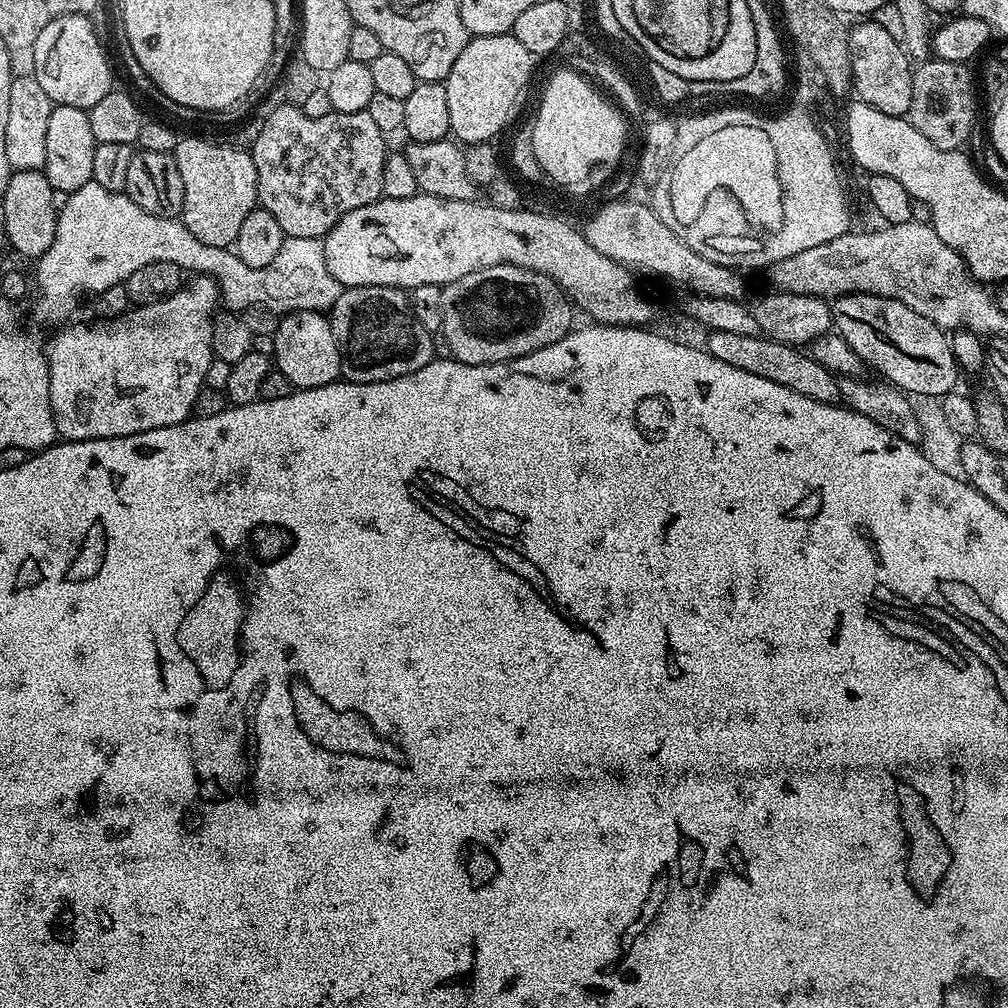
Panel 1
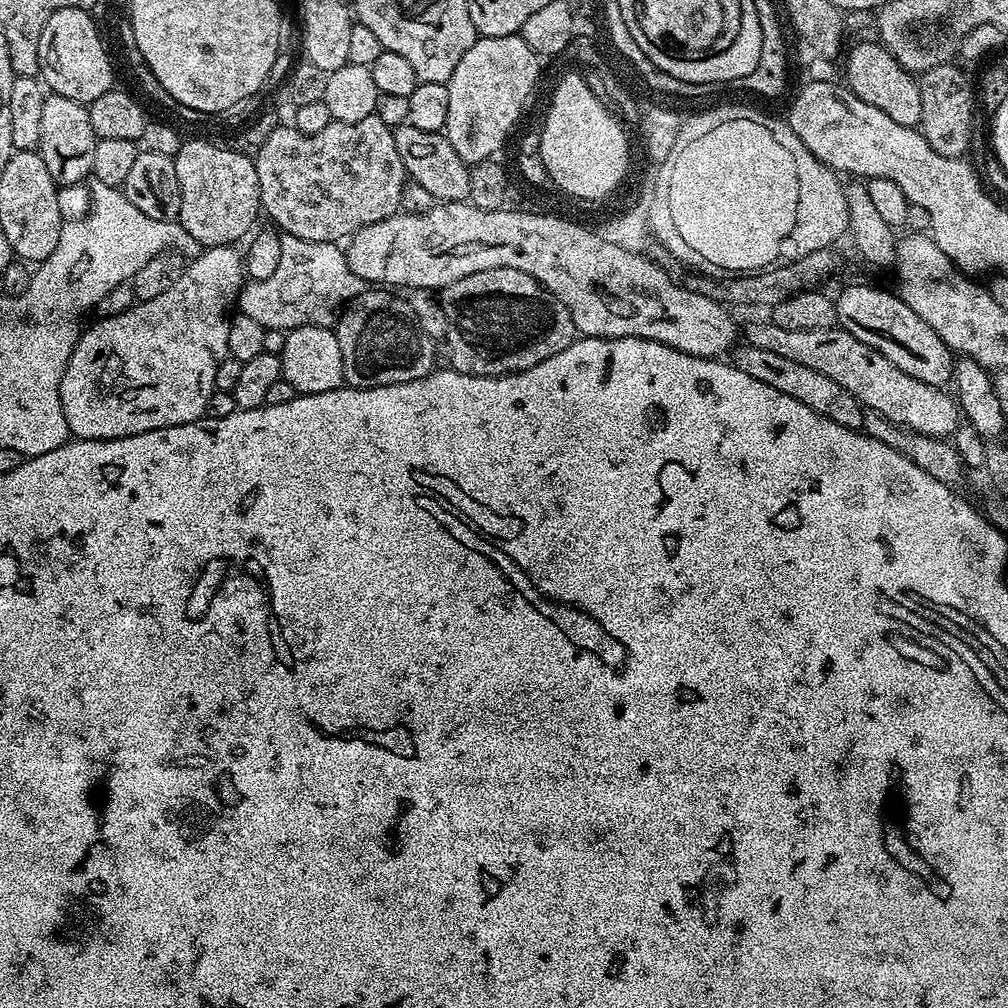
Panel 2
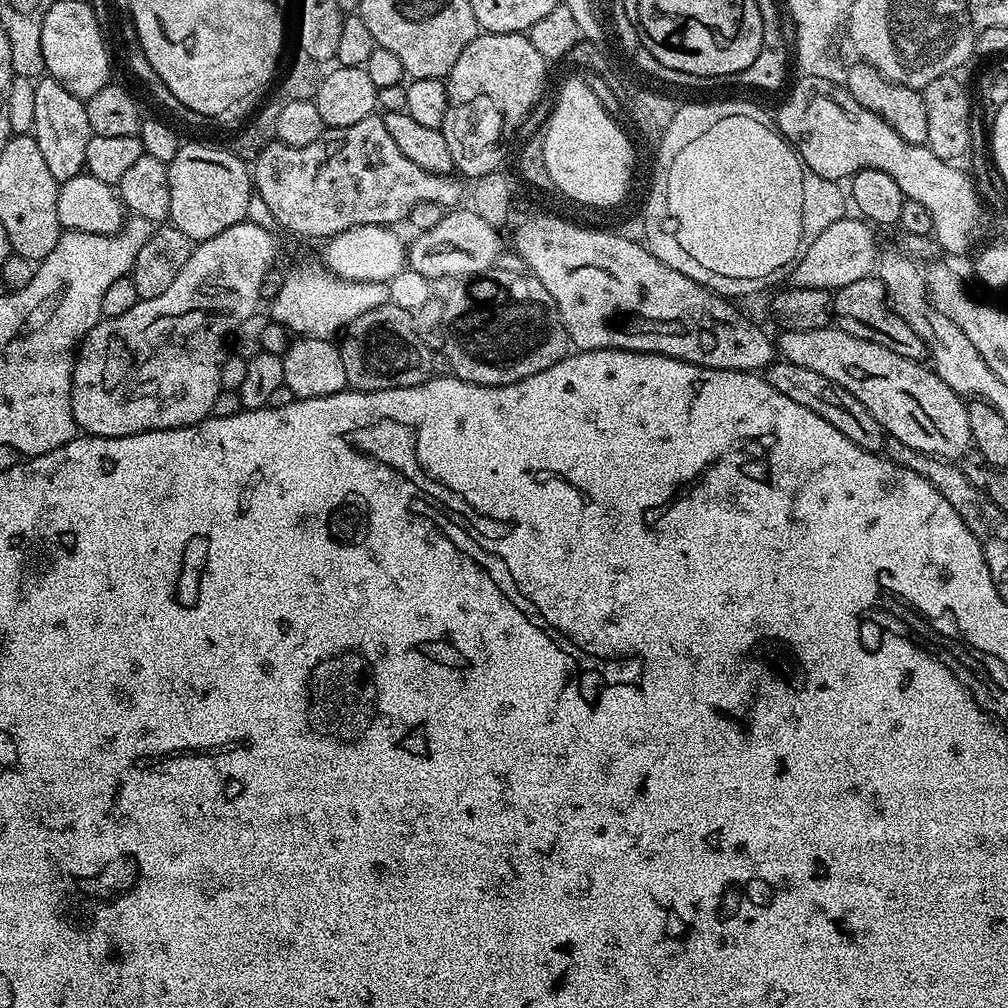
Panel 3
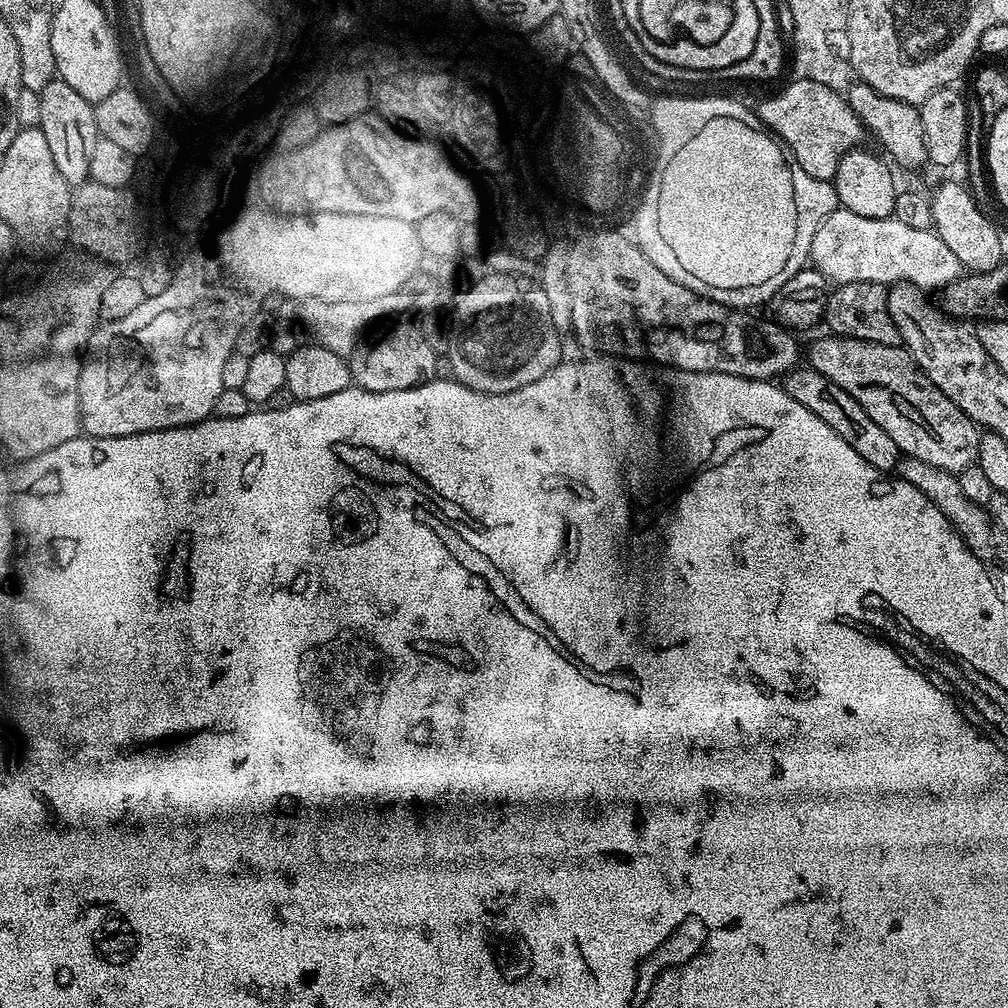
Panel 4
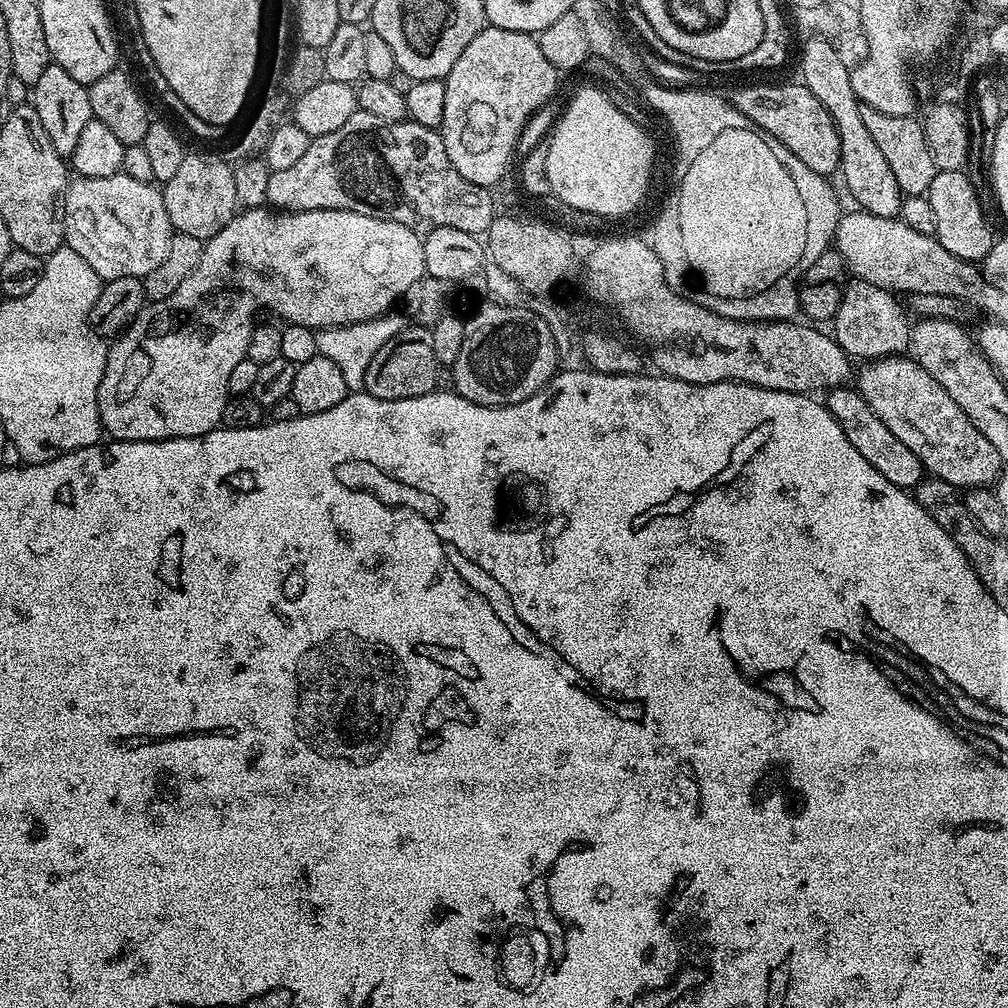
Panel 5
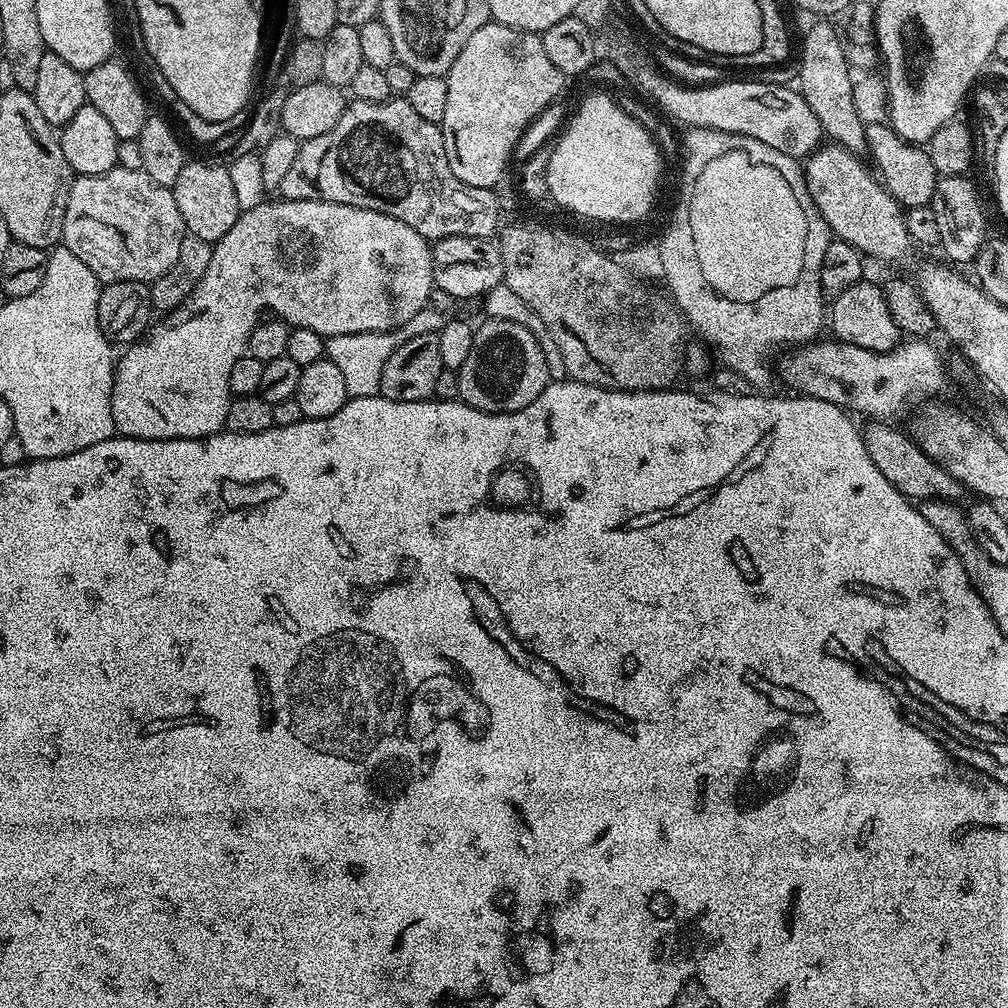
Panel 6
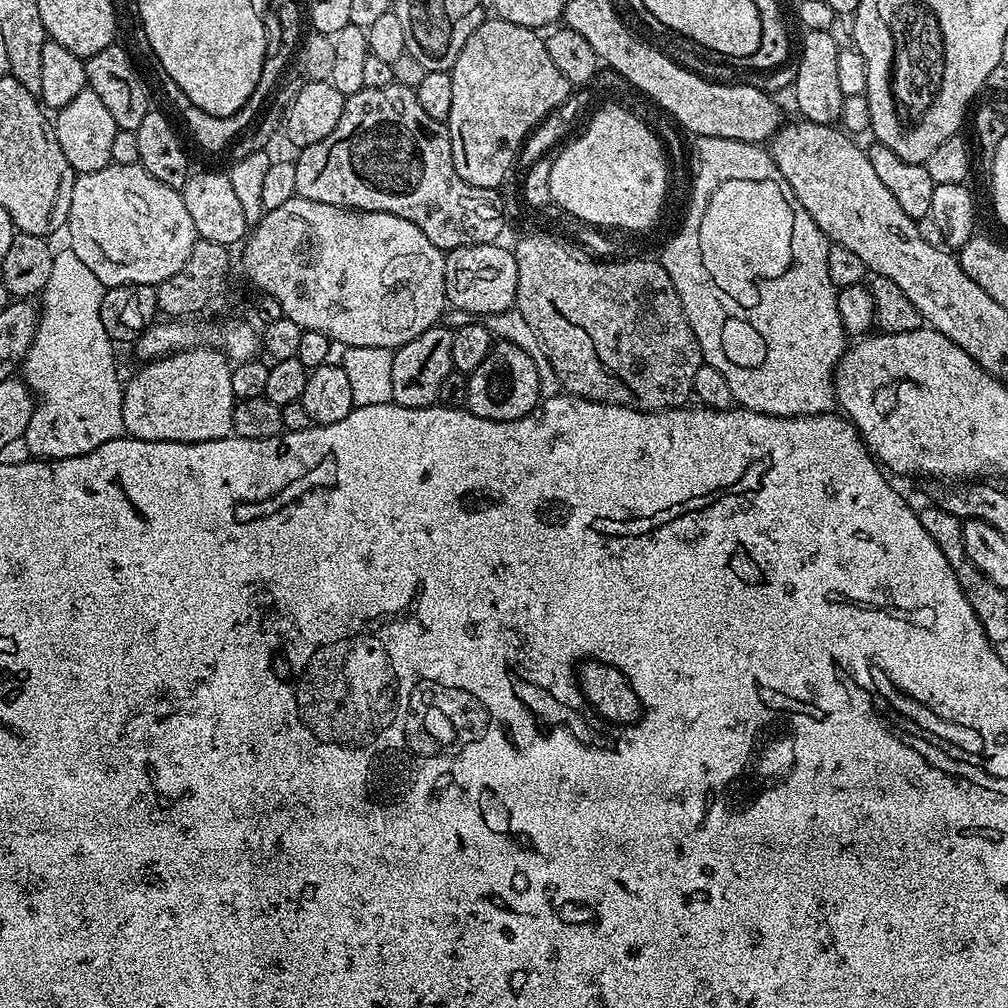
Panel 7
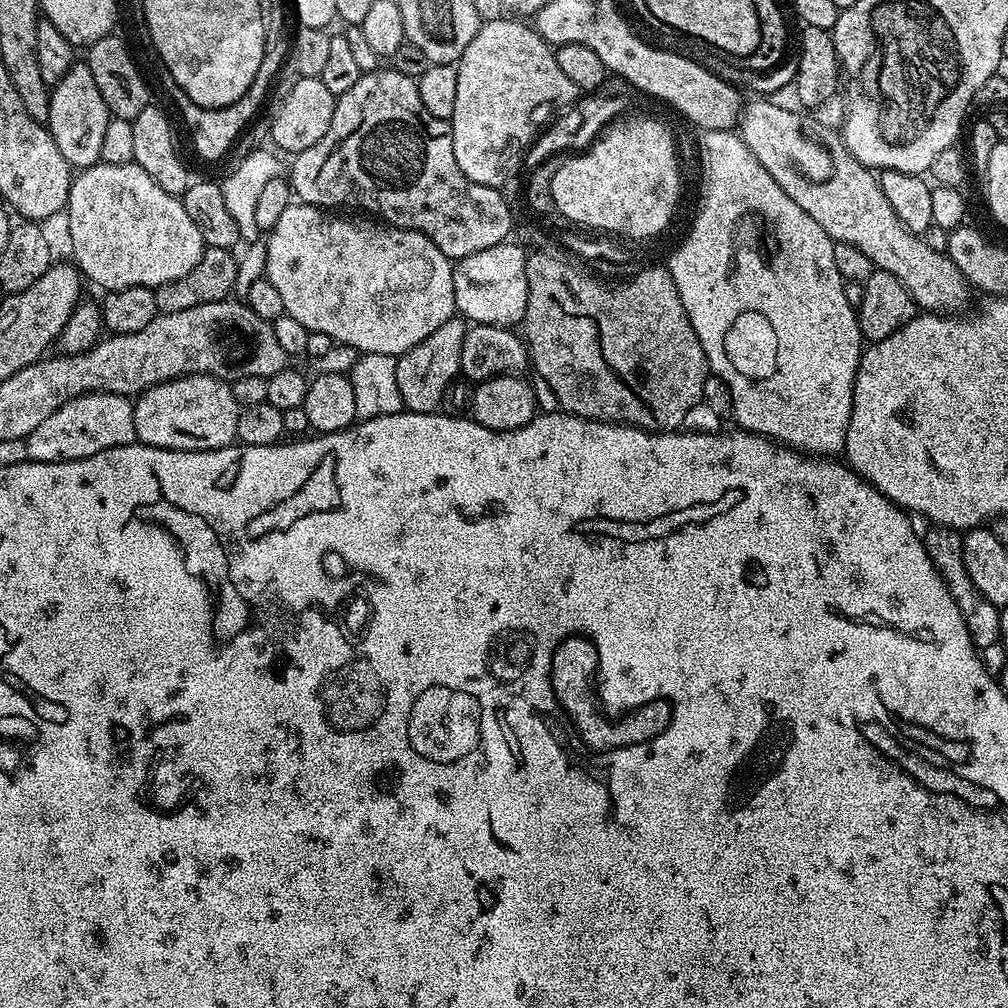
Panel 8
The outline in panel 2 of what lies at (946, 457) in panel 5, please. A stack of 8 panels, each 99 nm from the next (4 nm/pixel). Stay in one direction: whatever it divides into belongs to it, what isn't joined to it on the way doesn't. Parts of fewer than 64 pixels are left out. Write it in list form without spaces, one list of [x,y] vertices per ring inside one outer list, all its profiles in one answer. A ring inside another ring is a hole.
[[[771,322],[765,324],[743,325],[742,336],[747,343],[758,346],[758,350],[770,350],[779,354],[781,358],[787,358],[798,362],[798,366],[810,366],[810,370],[818,370],[826,374],[826,378],[834,378],[838,386],[850,390],[854,398],[869,412],[881,412],[887,420],[899,424],[901,428],[908,428],[911,432],[921,432],[927,436],[937,438],[948,438],[955,433],[962,420],[962,413],[957,401],[951,395],[944,393],[943,387],[935,388],[918,378],[910,378],[910,374],[902,374],[894,362],[882,358],[878,350],[866,346],[866,342],[858,342],[854,334],[839,326],[827,328],[826,330],[786,330],[783,326]]]

